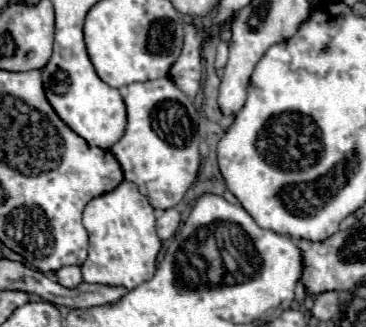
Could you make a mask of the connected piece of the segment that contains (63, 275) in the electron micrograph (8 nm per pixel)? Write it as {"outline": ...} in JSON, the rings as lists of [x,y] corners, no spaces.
{"outline":[[[76,265],[62,267],[62,269],[56,271],[56,275],[58,275],[58,283],[62,287],[68,287],[68,289],[74,289],[74,287],[78,287],[82,283],[82,271]]]}

